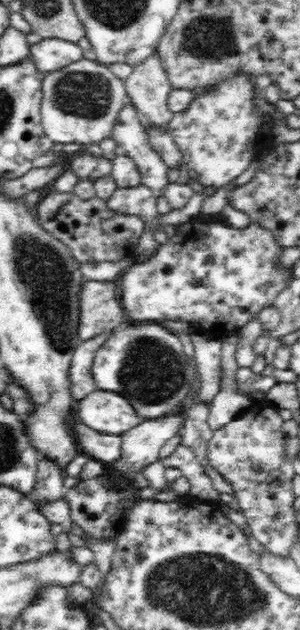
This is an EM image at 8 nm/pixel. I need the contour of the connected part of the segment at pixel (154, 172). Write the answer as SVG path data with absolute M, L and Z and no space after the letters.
M133 105L124 106L120 111L111 138L120 146L121 152L136 161L141 181L152 191L164 192L170 184L168 163L149 144L142 116Z

